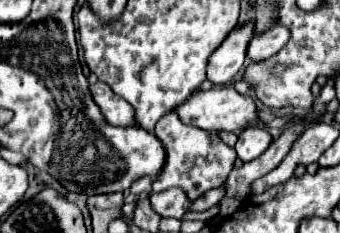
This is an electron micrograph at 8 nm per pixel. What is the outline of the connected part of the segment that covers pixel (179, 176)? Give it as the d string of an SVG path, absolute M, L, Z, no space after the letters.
M170 111L166 117L162 117L162 121L158 121L154 135L166 149L166 161L162 173L156 175L154 193L160 193L168 187L182 187L190 201L194 201L202 193L220 187L234 167L236 151L232 147L222 143L222 139L214 131L200 131L198 127L184 125L176 111Z

